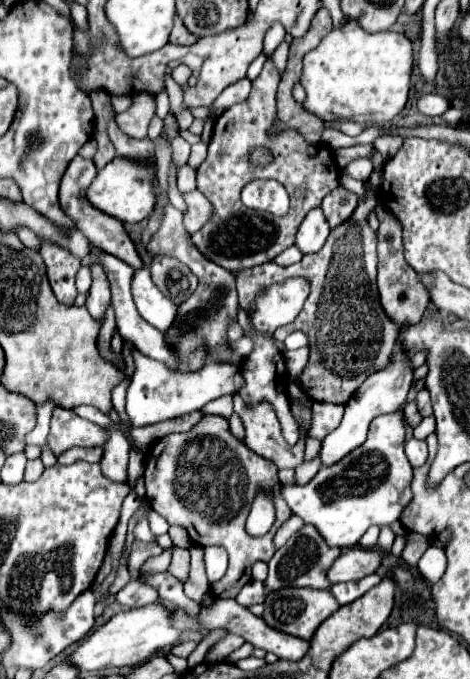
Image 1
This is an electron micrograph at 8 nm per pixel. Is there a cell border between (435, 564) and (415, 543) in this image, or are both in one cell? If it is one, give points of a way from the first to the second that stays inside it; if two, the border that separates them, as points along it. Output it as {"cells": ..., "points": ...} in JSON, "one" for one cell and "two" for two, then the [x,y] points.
{"cells":"two","points":[[417,567],[417,564],[419,563],[421,556],[423,556],[425,550],[427,550],[427,548],[432,543]]}

